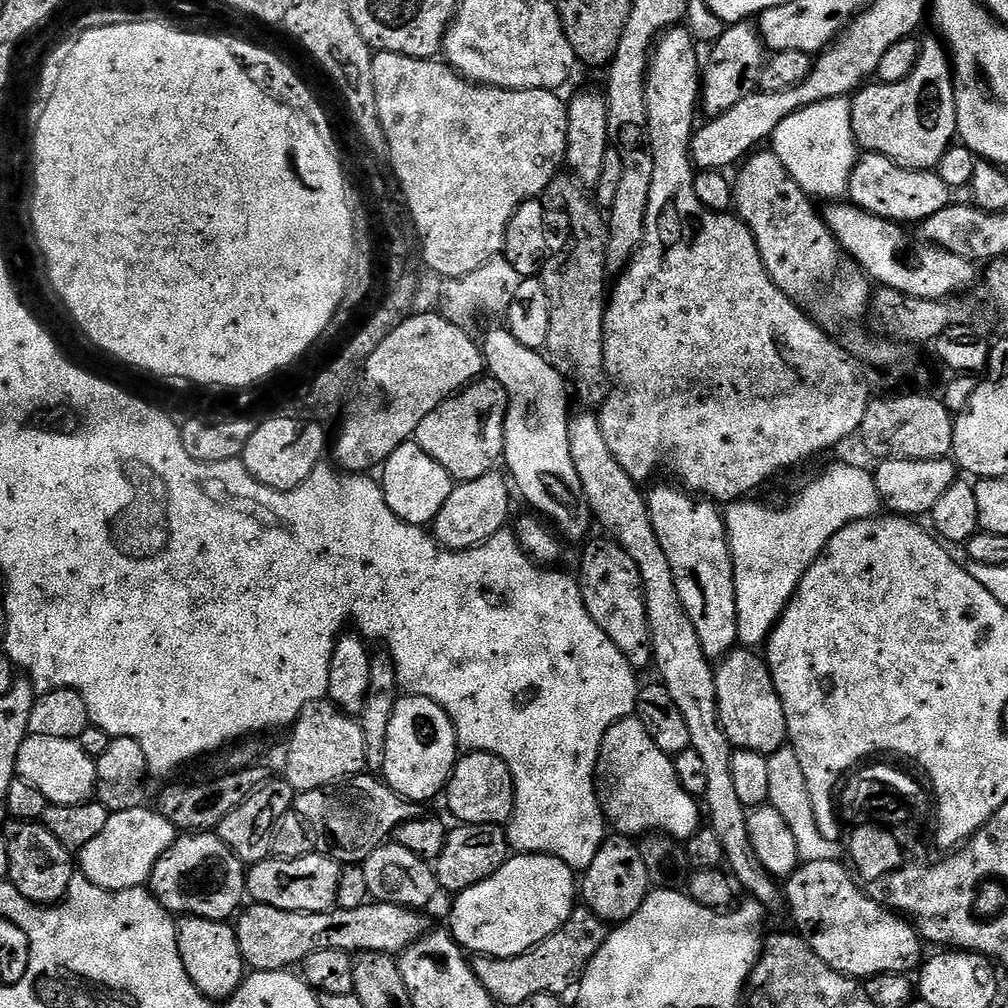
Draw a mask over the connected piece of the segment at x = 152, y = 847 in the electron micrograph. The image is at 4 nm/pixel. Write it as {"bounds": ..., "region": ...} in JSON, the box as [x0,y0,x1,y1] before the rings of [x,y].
{"bounds":[78,806,178,892],"region":[[[141,806],[109,815],[106,827],[78,853],[78,868],[88,881],[107,892],[145,887],[152,871],[178,835],[178,829],[155,807]]]}

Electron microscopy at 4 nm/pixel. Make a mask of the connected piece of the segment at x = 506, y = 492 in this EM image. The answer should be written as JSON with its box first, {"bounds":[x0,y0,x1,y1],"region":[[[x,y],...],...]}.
{"bounds":[434,470,514,552],"region":[[[493,470],[482,478],[466,480],[453,487],[450,498],[446,498],[446,506],[438,510],[434,521],[434,535],[440,547],[461,552],[486,542],[494,534],[505,531],[507,524],[504,523],[507,522],[508,511],[512,508],[514,492],[509,481],[503,475],[500,477],[498,473],[499,471]]]}

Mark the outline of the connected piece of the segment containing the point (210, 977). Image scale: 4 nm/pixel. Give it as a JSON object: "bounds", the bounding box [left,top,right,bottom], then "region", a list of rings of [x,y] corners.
{"bounds":[176,916,246,1000],"region":[[[185,916],[176,925],[178,954],[186,974],[203,996],[211,1000],[227,1000],[240,988],[246,975],[242,950],[238,950],[235,927],[223,920],[207,920],[201,916]]]}

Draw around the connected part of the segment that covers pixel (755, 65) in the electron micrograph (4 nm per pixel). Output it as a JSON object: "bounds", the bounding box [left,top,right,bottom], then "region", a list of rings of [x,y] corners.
{"bounds":[702,20,766,118],"region":[[[742,20],[738,24],[727,25],[723,30],[725,32],[717,38],[702,68],[702,112],[708,118],[726,114],[730,106],[738,106],[742,98],[757,91],[764,73],[766,49],[759,27],[752,20]]]}

